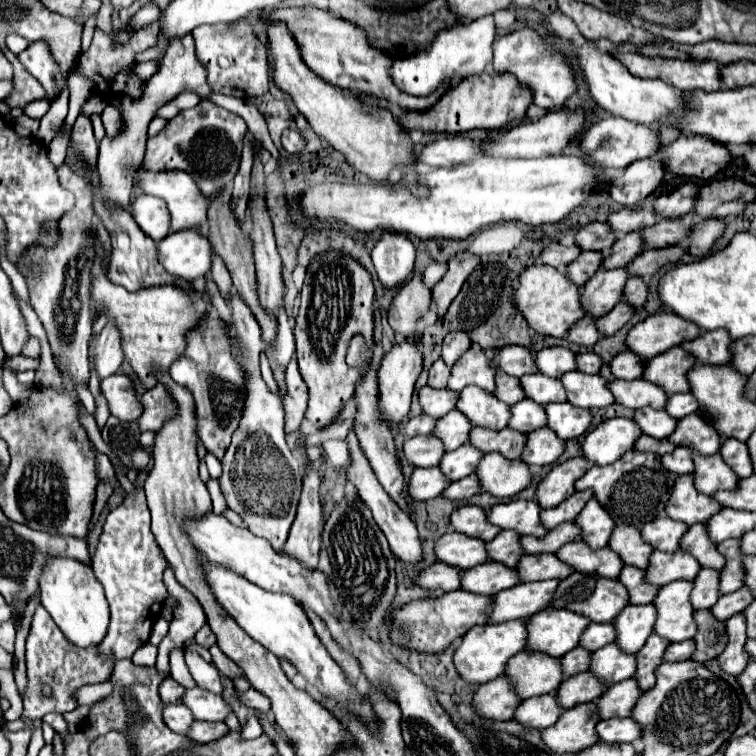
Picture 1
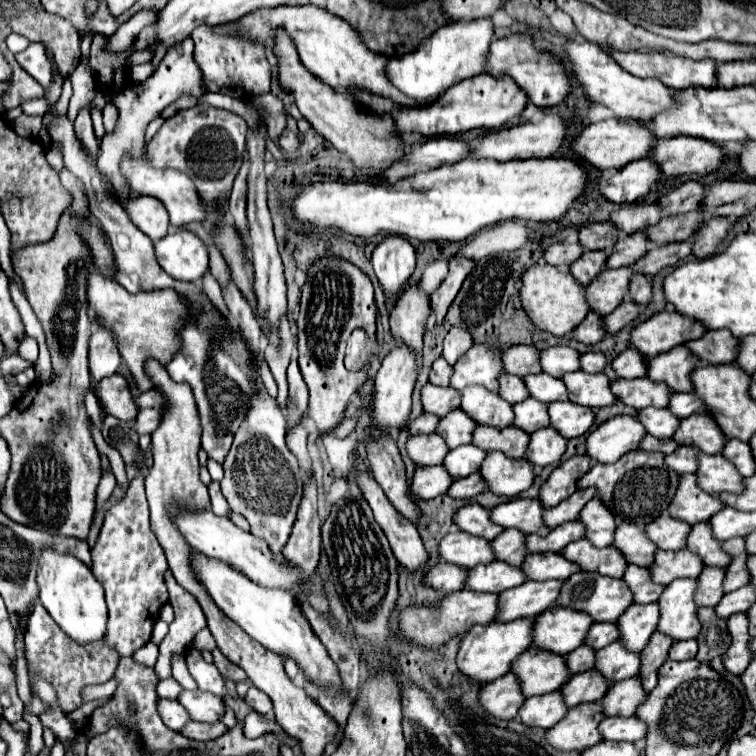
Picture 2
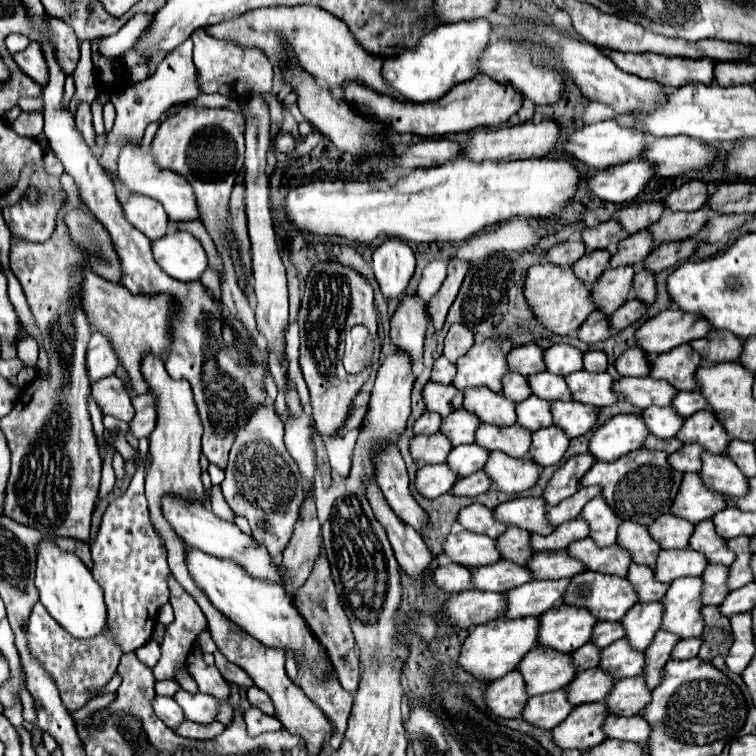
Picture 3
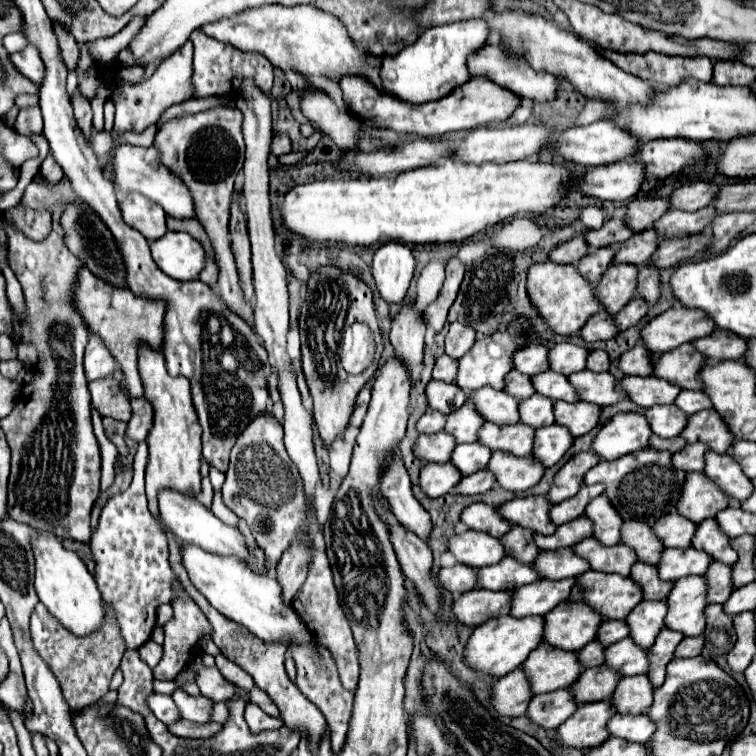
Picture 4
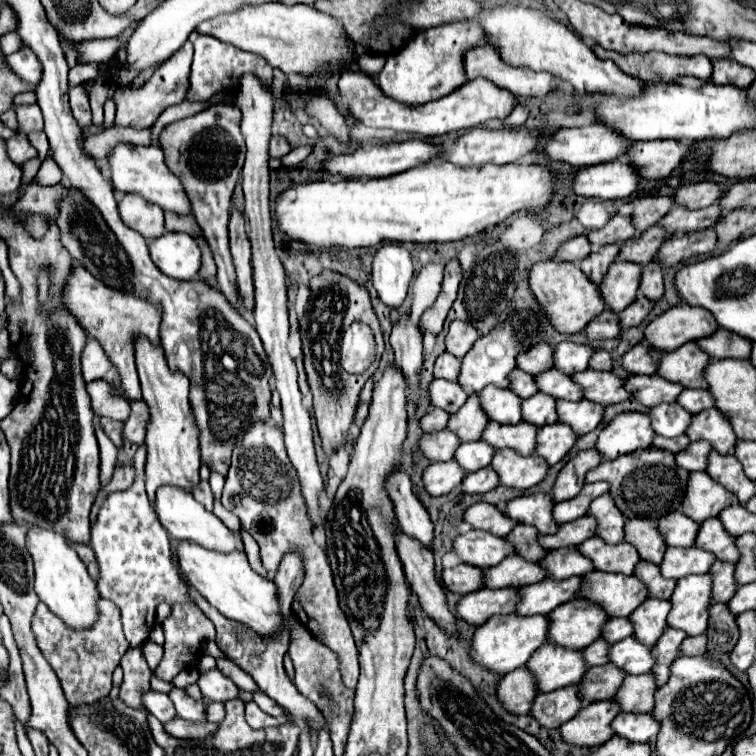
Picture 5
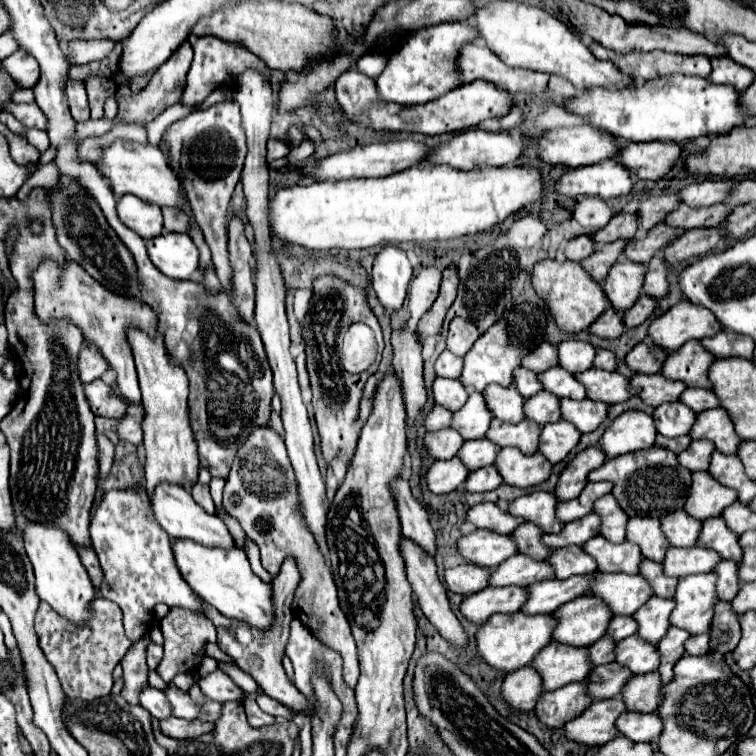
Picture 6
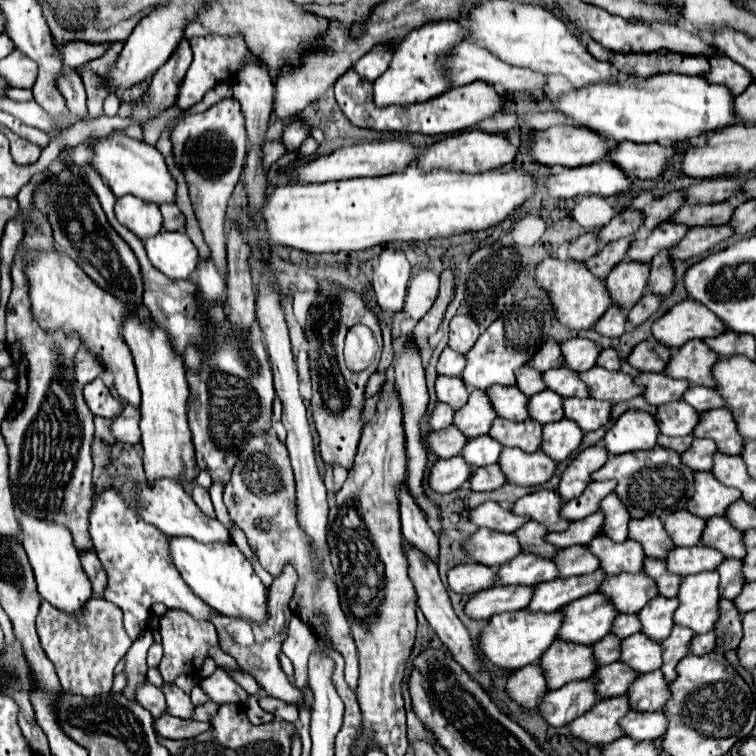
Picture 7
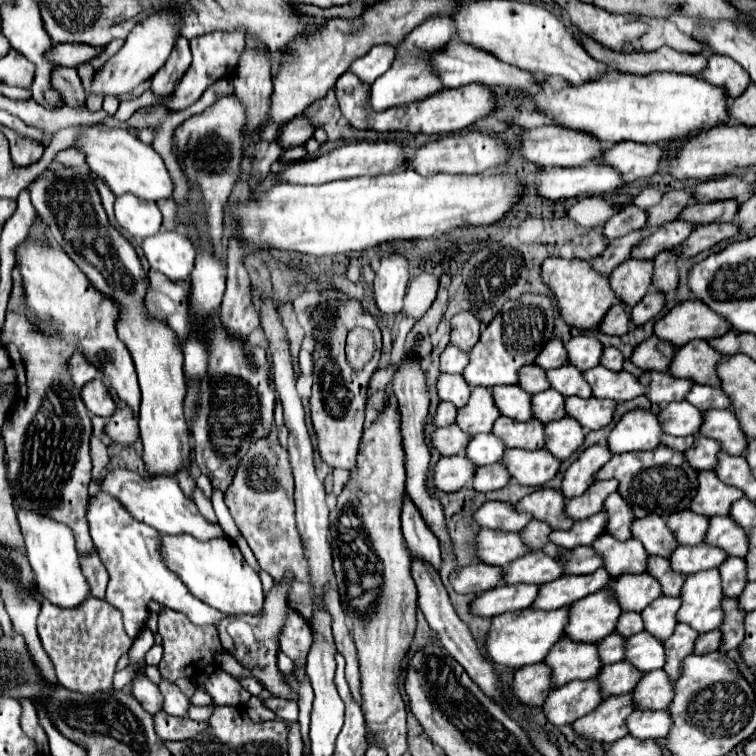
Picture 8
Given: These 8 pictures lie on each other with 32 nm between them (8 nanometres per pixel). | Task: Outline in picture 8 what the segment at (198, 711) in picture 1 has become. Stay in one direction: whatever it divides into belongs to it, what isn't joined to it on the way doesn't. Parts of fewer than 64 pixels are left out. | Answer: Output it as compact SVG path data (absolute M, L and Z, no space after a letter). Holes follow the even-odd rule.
M162 680L160 682L160 692L164 696L164 712L172 716L188 716L190 708L190 698L172 682Z

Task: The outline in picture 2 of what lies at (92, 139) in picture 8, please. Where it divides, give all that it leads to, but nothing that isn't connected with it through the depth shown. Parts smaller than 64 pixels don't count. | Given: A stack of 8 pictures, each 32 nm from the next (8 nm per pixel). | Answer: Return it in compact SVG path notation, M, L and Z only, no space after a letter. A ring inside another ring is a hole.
M146 156L142 158L124 158L122 160L122 174L126 176L130 188L136 194L146 194L146 196L154 196L158 200L164 202L168 214L170 214L170 222L176 228L182 228L184 224L190 222L204 222L206 220L206 212L202 206L202 200L196 192L196 186L192 184L192 180L188 180L188 176L184 176L184 172L176 172L176 170L156 170L148 164Z

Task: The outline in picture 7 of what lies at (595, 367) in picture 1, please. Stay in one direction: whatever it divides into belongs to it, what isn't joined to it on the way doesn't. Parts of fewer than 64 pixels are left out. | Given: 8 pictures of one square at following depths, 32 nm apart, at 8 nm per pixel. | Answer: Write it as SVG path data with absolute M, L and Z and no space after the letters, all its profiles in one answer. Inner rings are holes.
M606 348L600 352L600 356L596 358L596 366L602 366L606 370L618 370L620 368L620 358L618 352L612 348Z

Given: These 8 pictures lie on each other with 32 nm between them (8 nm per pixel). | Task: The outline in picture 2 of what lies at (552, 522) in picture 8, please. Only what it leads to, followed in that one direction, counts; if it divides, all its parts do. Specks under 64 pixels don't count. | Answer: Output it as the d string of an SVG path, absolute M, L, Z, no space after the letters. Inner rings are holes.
M514 498L490 510L490 520L502 528L516 528L524 534L548 536L550 528L542 522L542 504L536 498Z

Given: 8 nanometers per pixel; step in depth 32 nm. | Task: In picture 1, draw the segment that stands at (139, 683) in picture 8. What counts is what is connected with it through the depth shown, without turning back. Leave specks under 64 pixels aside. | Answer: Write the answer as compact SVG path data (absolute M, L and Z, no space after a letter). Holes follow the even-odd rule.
M166 704L166 708L164 708L164 722L166 722L166 726L168 726L172 732L186 736L186 734L188 734L188 728L190 728L192 722L194 722L194 716L192 716L192 712L188 712L186 706Z

